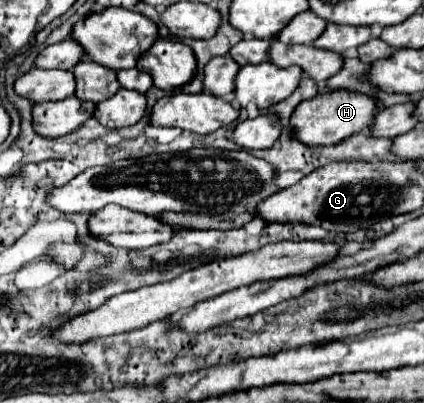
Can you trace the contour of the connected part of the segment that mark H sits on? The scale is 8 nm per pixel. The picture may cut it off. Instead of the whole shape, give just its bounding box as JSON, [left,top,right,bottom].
[290,92,376,146]

